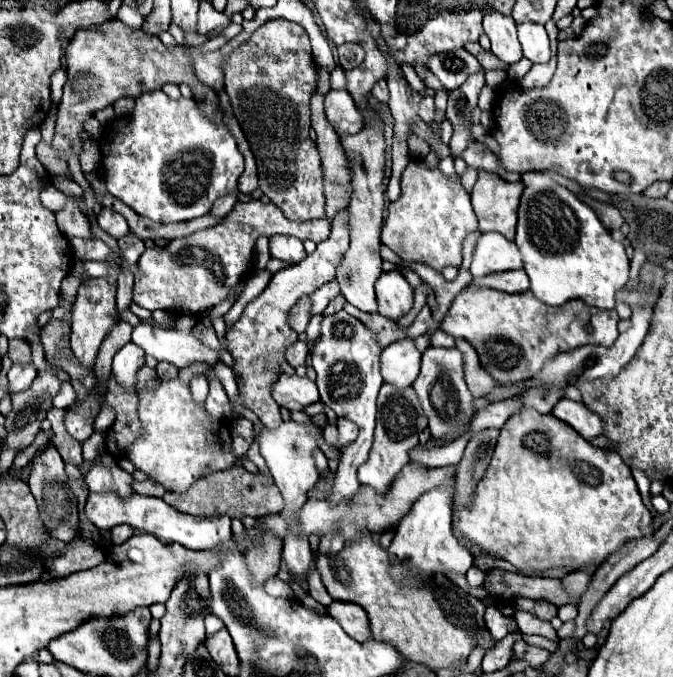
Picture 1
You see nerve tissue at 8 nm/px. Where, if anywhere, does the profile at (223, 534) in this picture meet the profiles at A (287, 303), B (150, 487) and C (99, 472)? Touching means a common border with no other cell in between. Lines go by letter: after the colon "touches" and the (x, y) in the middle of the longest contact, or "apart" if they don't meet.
A: apart
B: touches (147, 495)
C: touches (112, 491)

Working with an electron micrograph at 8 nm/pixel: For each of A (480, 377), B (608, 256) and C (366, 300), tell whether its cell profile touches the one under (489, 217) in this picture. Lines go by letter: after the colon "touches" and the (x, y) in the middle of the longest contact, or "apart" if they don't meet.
A: apart
B: touches (519, 201)
C: apart

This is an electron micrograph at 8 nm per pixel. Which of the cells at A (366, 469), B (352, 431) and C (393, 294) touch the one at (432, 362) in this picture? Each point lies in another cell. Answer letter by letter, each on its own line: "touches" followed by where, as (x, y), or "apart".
A: touches (420, 406)
B: apart
C: apart

